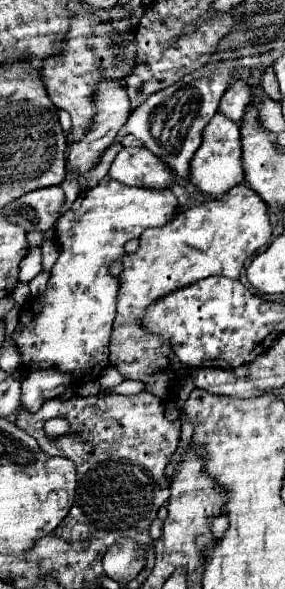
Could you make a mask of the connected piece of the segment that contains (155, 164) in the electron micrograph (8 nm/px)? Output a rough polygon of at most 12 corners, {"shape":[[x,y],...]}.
{"shape":[[124,147],[108,175],[118,183],[166,189],[168,167],[144,147]]}

